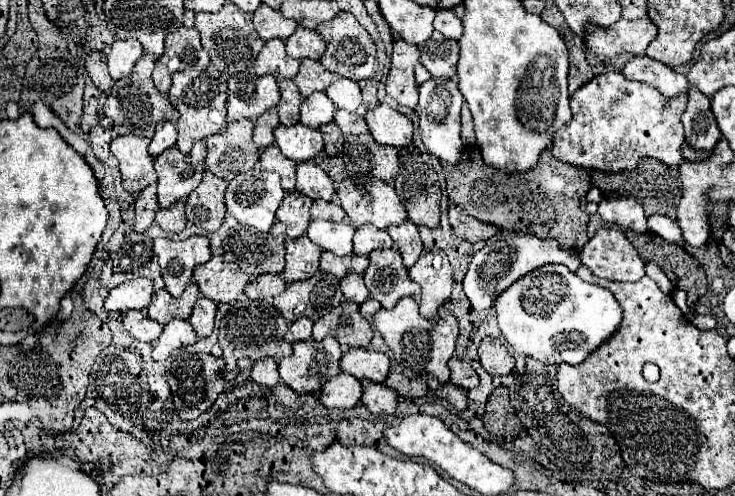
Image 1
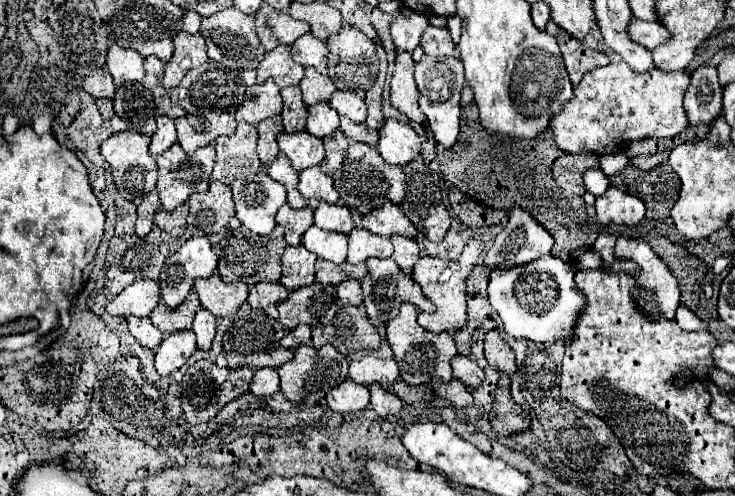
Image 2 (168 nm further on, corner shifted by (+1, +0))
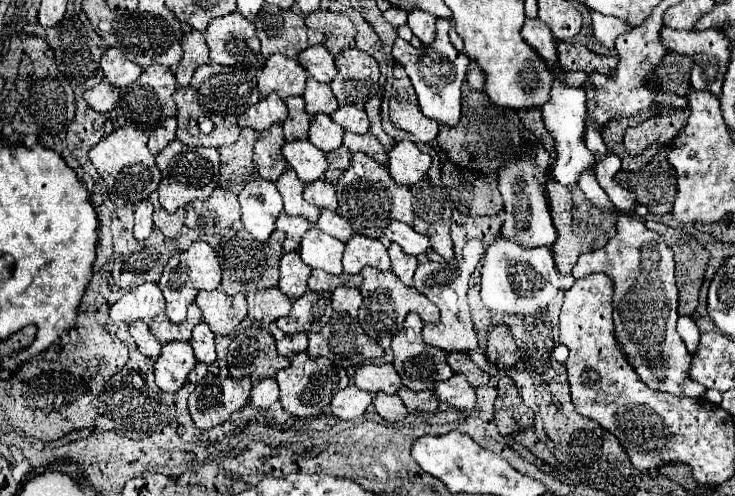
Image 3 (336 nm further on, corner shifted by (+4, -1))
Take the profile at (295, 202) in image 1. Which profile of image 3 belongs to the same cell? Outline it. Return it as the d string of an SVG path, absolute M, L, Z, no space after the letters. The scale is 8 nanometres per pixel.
M281 213L281 215L277 217L275 227L285 233L283 249L285 249L285 251L295 251L295 249L299 249L301 237L305 235L305 231L309 231L309 229L313 227L313 223L309 223L309 221L303 219L303 217L297 217L297 215Z

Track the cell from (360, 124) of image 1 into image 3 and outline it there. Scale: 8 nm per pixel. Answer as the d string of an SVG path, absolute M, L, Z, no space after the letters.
M345 131L345 135L343 135L343 145L349 147L351 151L363 151L363 153L371 155L373 159L381 161L381 163L387 159L385 147L379 143L377 137L369 135L369 133L365 133L365 135L357 135L357 133Z

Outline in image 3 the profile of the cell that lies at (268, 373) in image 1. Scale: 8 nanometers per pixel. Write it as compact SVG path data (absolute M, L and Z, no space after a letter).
M265 377L265 379L259 379L259 381L253 383L251 395L249 395L251 405L267 409L267 407L271 407L277 399L279 399L279 387L277 387L277 381L275 381L273 377Z

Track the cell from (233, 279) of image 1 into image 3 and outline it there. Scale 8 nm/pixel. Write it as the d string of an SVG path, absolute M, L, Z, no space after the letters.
M221 289L199 291L195 303L203 313L203 321L215 335L231 333L247 313L247 299L243 293L231 297Z

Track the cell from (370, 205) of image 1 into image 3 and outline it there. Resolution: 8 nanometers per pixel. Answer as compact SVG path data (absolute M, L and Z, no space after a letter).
M391 221L385 229L385 239L401 245L401 249L409 255L421 255L429 249L429 239L421 233L417 233L411 225L401 221Z

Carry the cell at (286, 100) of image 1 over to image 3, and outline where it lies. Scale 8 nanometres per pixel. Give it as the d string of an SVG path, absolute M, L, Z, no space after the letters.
M289 97L285 99L285 105L289 109L287 119L283 121L283 133L287 141L297 141L297 139L307 139L309 131L309 113L305 111L305 103L301 97Z

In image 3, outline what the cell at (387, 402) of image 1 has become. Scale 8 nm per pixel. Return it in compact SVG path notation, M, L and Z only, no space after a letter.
M377 393L373 399L375 411L389 423L401 421L407 417L407 409L403 405L403 401L397 395L385 395L385 393Z

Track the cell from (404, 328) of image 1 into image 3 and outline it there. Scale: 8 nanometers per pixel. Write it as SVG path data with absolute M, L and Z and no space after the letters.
M409 313L403 321L403 329L393 337L391 341L391 349L393 349L393 367L397 369L397 373L401 375L401 381L405 387L413 389L413 391L421 391L421 389L429 389L433 387L433 383L437 381L445 381L453 375L451 367L445 361L445 351L441 351L439 347L427 345L421 337L421 327L423 321L417 313Z

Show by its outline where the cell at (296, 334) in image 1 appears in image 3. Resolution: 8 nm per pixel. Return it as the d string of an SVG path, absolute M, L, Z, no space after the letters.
M297 333L297 335L287 335L283 341L277 341L277 351L279 355L291 357L295 353L301 353L307 349L307 335Z

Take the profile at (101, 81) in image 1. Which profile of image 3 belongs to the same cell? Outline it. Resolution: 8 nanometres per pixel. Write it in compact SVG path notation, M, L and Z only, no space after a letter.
M101 81L93 89L85 91L83 97L85 97L85 101L89 103L91 109L95 109L99 113L109 113L119 101L119 89L109 85L107 81Z

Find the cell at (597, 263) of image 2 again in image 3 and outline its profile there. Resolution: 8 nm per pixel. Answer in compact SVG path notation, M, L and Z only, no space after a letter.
M609 153L597 163L597 181L605 187L605 193L619 211L617 235L609 239L603 249L583 253L575 267L573 277L579 279L591 273L607 273L615 281L613 295L613 321L615 335L635 367L637 375L655 391L667 391L677 397L705 397L707 389L689 377L691 355L675 331L677 323L677 285L675 285L675 261L673 251L661 239L659 233L649 231L641 221L629 217L629 207L635 203L635 195L617 185L615 173L621 169L621 159Z

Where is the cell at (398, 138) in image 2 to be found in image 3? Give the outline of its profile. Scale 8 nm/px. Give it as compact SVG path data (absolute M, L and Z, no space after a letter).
M397 141L389 149L387 157L387 169L391 177L403 185L417 183L431 165L431 157L419 151L419 147L413 141Z

